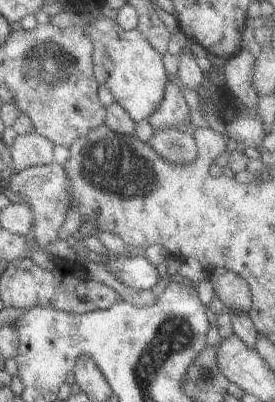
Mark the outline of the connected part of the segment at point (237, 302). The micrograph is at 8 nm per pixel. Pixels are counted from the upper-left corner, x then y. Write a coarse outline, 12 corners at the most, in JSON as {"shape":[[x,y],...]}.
{"shape":[[218,267],[209,273],[227,312],[250,310],[252,295],[240,275]]}

